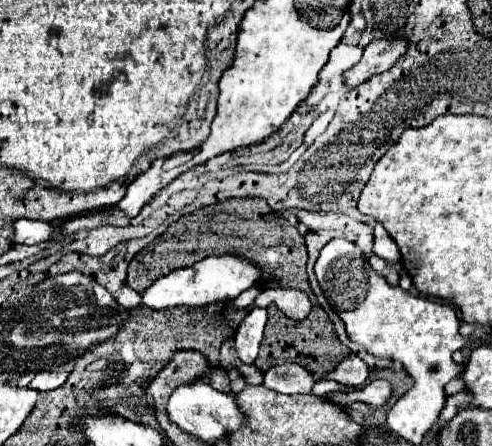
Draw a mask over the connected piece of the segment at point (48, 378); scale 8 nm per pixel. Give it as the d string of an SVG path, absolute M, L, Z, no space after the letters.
M41 371L33 377L33 381L29 383L31 389L37 389L37 391L51 391L51 389L57 389L65 383L69 373L47 373L47 371Z

